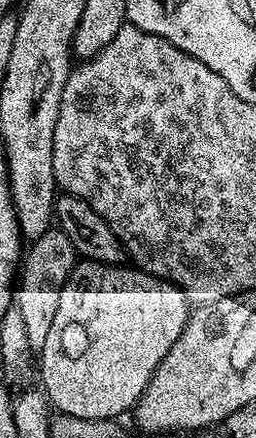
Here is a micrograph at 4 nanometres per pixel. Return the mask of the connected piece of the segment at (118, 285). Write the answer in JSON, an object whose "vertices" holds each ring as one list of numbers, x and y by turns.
{"vertices":[[88,261,78,262,74,267,69,279,63,285,63,293,59,293,59,310,55,313,55,321,47,333,47,341,39,348,41,355,41,379,45,383,69,383,69,407,67,413,76,419,91,419,94,421,113,421,116,415,124,411,132,412,137,406,139,397,147,389,155,369,167,357,171,345,179,341,179,333,189,323,191,314,191,303,182,288,176,287,173,283,166,283,147,271,142,271,133,265,107,265,106,263,90,263]]}

